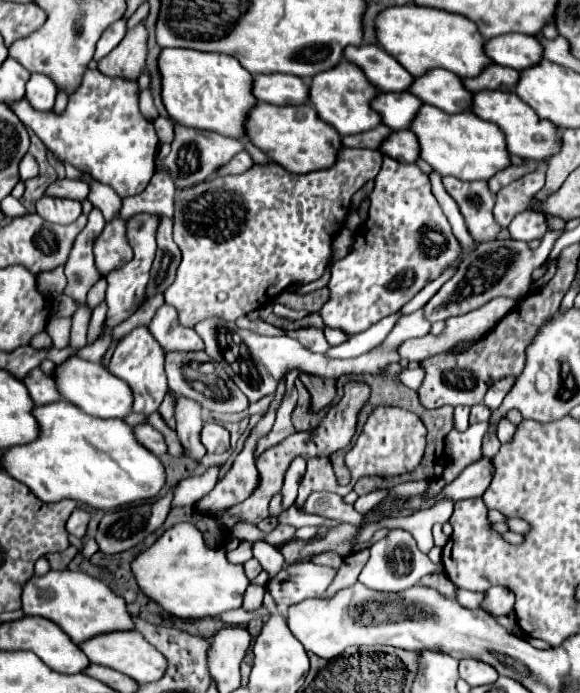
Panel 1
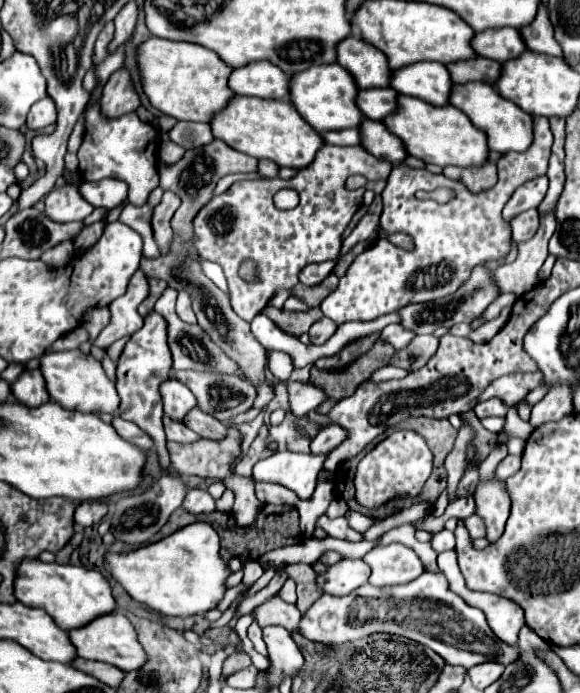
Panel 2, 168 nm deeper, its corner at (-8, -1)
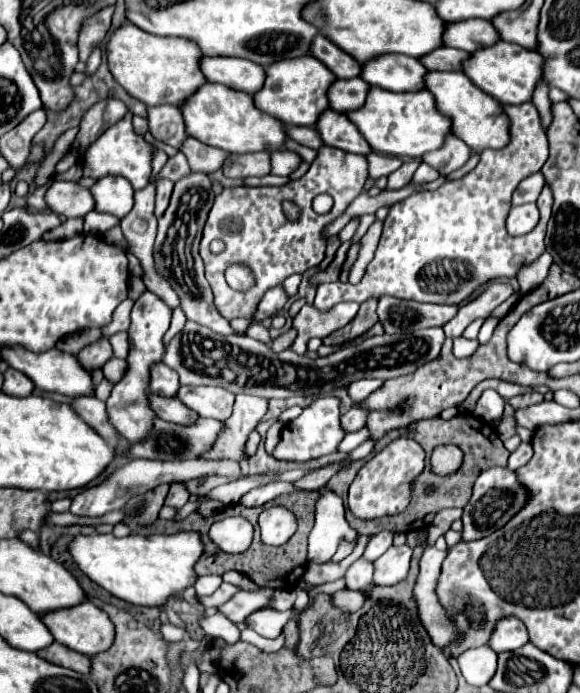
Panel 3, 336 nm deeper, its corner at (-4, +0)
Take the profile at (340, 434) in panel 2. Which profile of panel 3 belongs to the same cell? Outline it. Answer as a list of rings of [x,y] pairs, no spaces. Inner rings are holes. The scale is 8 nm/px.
[[[350,408],[350,410],[342,416],[342,430],[344,430],[346,434],[364,428],[364,424],[366,424],[366,412],[362,412],[362,408]]]

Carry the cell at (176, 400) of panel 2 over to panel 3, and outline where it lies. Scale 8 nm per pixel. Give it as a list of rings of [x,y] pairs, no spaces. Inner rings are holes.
[[[158,362],[152,366],[150,372],[150,392],[162,398],[176,398],[180,388],[178,374],[172,368],[166,368],[166,364]]]

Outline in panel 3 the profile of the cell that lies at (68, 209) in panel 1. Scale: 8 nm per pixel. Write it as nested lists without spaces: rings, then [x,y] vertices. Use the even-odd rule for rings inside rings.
[[[54,180],[44,200],[54,214],[66,218],[86,216],[90,210],[94,210],[94,198],[90,190],[66,180]]]

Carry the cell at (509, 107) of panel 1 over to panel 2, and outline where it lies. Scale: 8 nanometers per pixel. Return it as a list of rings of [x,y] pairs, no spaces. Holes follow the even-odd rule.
[[[470,83],[470,85],[454,85],[450,91],[450,103],[464,111],[470,121],[486,133],[486,141],[490,143],[490,151],[508,153],[508,151],[526,151],[532,141],[532,117],[518,109],[512,101],[504,101],[498,91],[488,83]]]

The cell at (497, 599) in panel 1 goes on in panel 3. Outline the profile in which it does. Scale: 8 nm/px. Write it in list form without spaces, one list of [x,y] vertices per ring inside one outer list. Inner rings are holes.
[[[504,616],[496,622],[488,646],[496,652],[510,652],[514,648],[520,648],[526,642],[528,642],[526,626],[514,616]]]

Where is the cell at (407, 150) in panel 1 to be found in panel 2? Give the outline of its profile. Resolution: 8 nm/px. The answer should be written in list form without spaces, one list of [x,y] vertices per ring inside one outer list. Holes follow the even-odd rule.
[[[364,119],[362,125],[358,127],[358,131],[360,131],[360,145],[374,157],[388,161],[392,165],[398,165],[406,159],[402,141],[398,137],[394,137],[380,121]]]

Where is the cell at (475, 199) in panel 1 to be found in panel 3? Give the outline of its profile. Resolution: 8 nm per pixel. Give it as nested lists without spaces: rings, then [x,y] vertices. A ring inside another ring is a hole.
[[[450,136],[450,140],[446,140],[446,148],[430,152],[430,156],[424,156],[422,160],[428,162],[432,168],[436,168],[440,174],[448,176],[470,160],[470,148],[456,136]]]

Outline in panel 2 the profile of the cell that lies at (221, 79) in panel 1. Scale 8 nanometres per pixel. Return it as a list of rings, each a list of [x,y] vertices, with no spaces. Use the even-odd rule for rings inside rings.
[[[150,37],[136,47],[136,63],[140,69],[142,91],[150,103],[164,115],[176,117],[180,121],[208,123],[214,113],[224,109],[234,95],[228,87],[232,69],[226,67],[226,63],[214,51],[202,45]]]

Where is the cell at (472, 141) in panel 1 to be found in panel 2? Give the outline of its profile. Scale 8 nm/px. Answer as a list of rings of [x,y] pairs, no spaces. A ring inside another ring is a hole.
[[[398,95],[398,109],[390,113],[390,117],[382,119],[386,129],[394,133],[402,143],[408,155],[422,159],[424,163],[434,163],[440,167],[446,165],[458,165],[458,167],[470,167],[470,165],[482,165],[488,157],[488,145],[484,131],[476,129],[472,121],[456,107],[452,105],[430,105],[416,97]]]

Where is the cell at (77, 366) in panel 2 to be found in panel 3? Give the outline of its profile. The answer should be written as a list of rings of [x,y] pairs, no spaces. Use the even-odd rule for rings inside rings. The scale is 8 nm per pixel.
[[[12,348],[10,352],[2,352],[2,356],[12,368],[24,372],[34,382],[34,386],[42,392],[60,394],[68,400],[76,400],[76,398],[82,398],[82,396],[94,396],[92,374],[86,368],[82,368],[78,358],[72,356],[72,354],[60,352],[58,348],[50,348],[50,350],[40,352],[40,354],[24,350],[24,348]]]

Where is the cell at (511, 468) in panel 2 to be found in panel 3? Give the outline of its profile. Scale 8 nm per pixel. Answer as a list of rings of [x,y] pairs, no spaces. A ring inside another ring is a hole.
[[[522,442],[512,454],[510,454],[510,458],[508,458],[508,470],[518,470],[520,466],[524,466],[528,460],[532,458],[532,448],[530,448],[530,444],[528,442]]]

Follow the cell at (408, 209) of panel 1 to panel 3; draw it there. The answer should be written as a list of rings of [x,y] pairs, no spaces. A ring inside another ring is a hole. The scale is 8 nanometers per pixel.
[[[538,88],[530,104],[504,106],[504,112],[512,122],[510,144],[504,150],[482,152],[480,162],[466,176],[448,180],[432,192],[420,192],[390,206],[376,256],[368,264],[362,280],[358,284],[320,284],[314,308],[328,312],[340,302],[362,304],[380,296],[412,298],[432,304],[462,304],[482,282],[512,278],[522,264],[536,260],[544,252],[546,222],[552,212],[550,186],[542,190],[537,200],[540,218],[532,234],[514,238],[506,232],[504,222],[514,188],[526,176],[538,172],[548,160],[548,140],[544,132],[552,122],[548,88]]]

